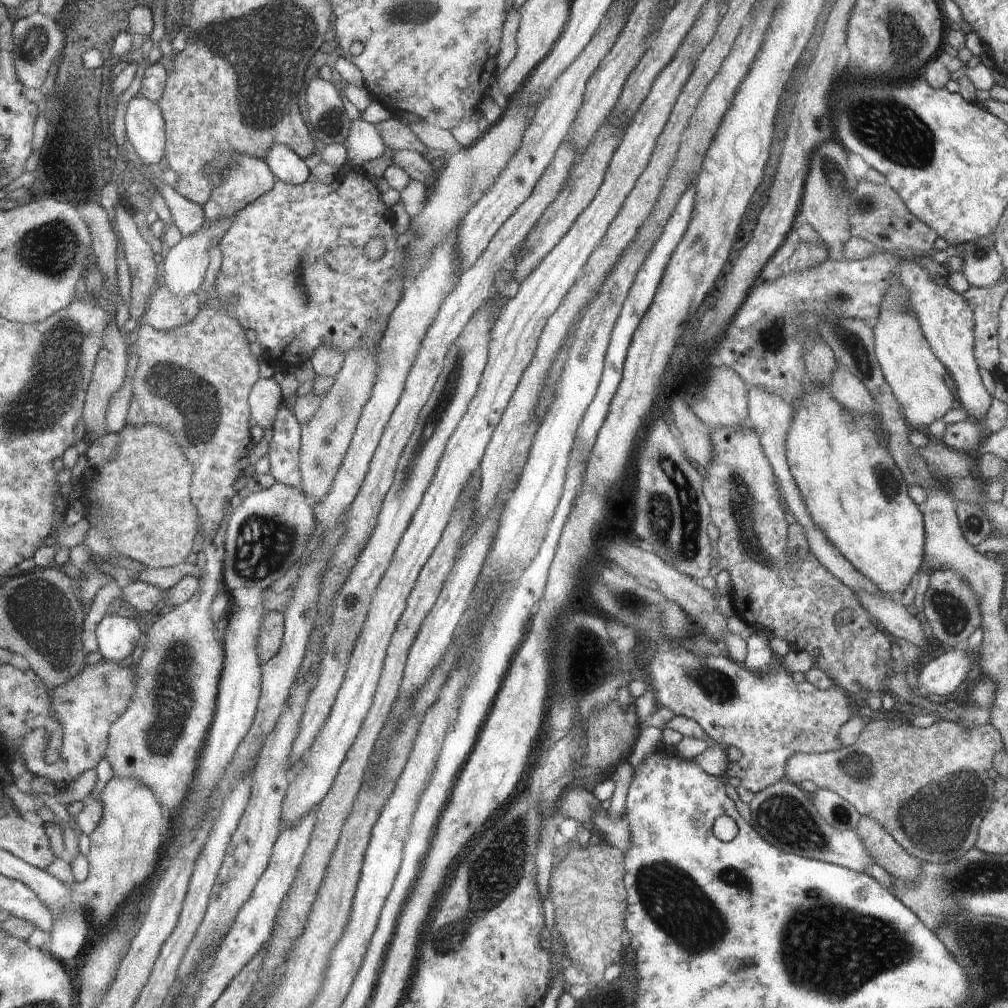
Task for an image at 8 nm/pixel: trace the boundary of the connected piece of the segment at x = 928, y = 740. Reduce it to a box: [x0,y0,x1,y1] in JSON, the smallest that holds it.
[786,714,1005,865]

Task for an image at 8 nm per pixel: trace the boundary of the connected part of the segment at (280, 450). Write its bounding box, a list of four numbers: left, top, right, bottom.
[268,407,302,490]

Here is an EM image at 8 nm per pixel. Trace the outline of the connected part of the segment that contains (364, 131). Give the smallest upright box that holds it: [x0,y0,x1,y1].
[347,119,387,169]

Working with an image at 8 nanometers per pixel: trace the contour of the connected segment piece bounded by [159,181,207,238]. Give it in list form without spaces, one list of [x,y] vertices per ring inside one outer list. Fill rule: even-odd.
[[[162,181],[159,182],[159,192],[164,196],[172,212],[172,220],[184,238],[196,234],[204,226],[207,216],[201,204],[185,197],[175,186],[164,184]]]

